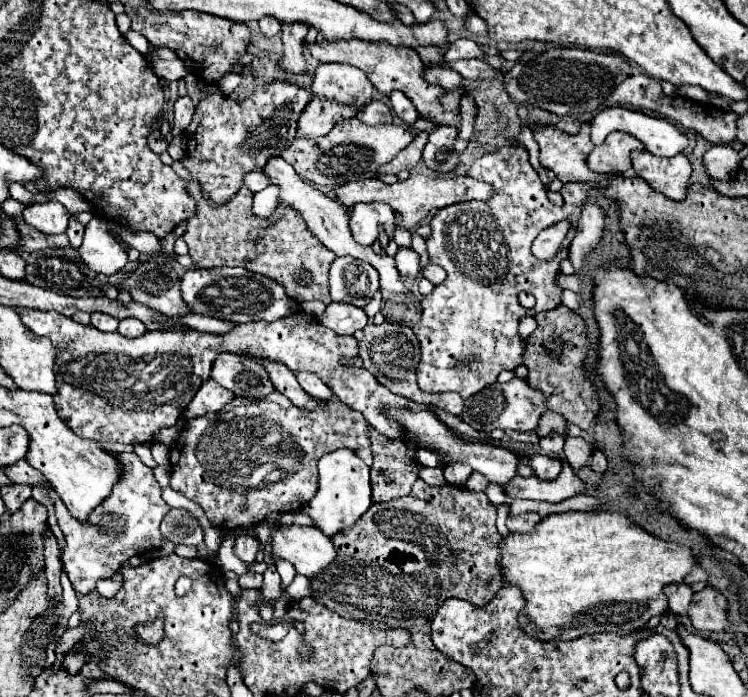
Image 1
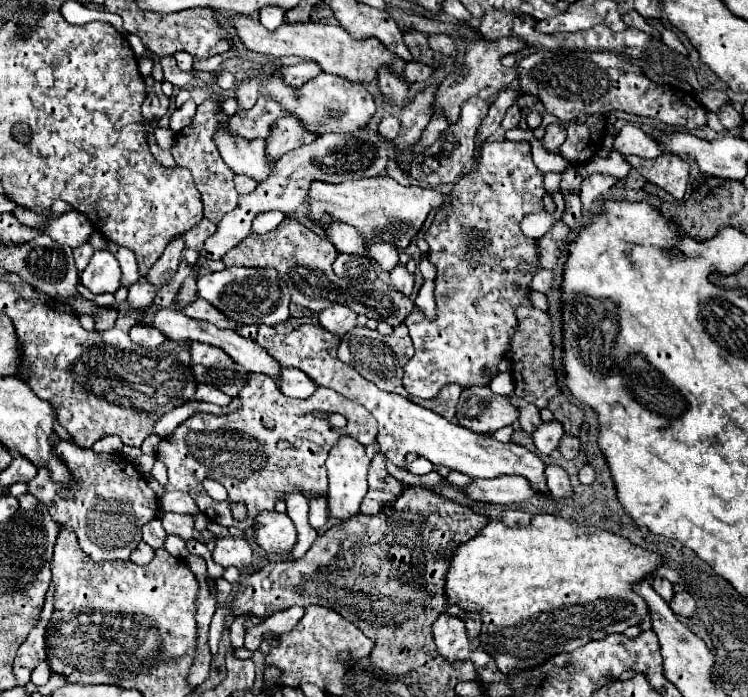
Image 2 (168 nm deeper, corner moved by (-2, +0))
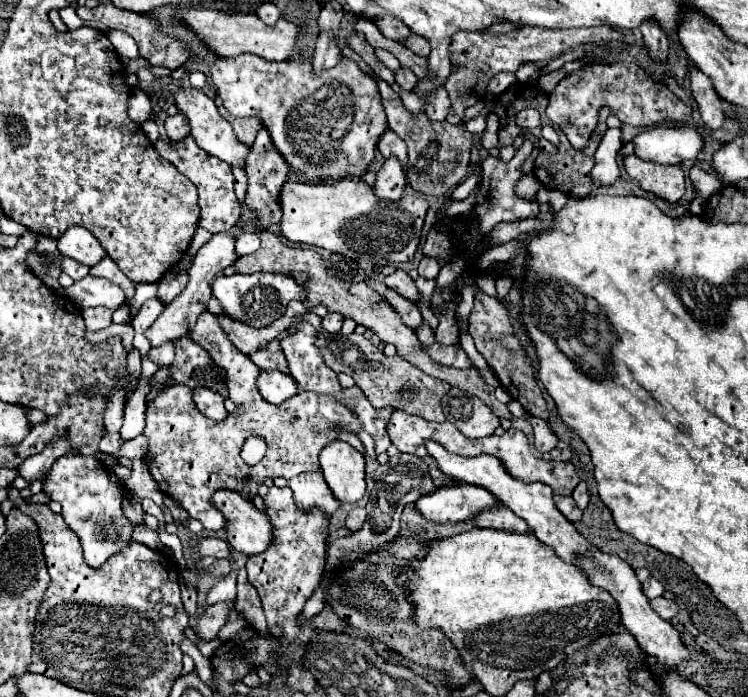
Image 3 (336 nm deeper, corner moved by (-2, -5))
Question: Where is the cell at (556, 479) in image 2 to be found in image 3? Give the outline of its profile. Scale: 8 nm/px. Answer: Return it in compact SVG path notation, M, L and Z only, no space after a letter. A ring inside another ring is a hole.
M554 494L554 502L556 502L556 506L558 506L558 510L570 520L570 522L576 522L576 520L580 520L580 514L582 514L582 510L576 506L576 502L574 502L574 498L572 496L562 496L562 494Z

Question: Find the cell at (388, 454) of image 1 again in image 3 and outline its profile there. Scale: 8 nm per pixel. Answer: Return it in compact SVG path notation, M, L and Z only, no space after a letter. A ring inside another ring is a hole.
M356 506L356 508L350 510L350 514L346 518L346 528L356 532L356 530L360 530L364 526L364 522L366 522L366 508Z

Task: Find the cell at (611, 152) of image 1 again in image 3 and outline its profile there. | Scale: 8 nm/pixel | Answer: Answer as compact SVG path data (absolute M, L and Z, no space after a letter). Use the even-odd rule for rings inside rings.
M652 128L634 138L636 156L656 164L682 164L694 160L702 148L702 136L696 128Z

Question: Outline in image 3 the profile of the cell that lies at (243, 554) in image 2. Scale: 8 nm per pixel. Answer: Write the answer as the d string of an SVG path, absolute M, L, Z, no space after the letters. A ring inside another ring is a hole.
M202 538L200 542L192 544L192 550L200 556L212 556L212 558L230 558L230 544L220 538Z

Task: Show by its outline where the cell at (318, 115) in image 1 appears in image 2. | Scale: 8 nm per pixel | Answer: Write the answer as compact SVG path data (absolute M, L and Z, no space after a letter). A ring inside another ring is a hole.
M286 115L280 121L276 121L276 125L272 125L272 133L266 139L268 159L278 161L284 153L288 153L300 145L308 145L314 139L316 139L314 133L308 133L300 125L300 121L296 121L296 117Z

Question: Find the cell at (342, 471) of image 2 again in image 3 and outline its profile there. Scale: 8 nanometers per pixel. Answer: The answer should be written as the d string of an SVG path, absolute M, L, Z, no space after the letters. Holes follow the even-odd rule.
M336 440L320 452L324 480L342 504L356 504L366 496L364 456L348 442Z

